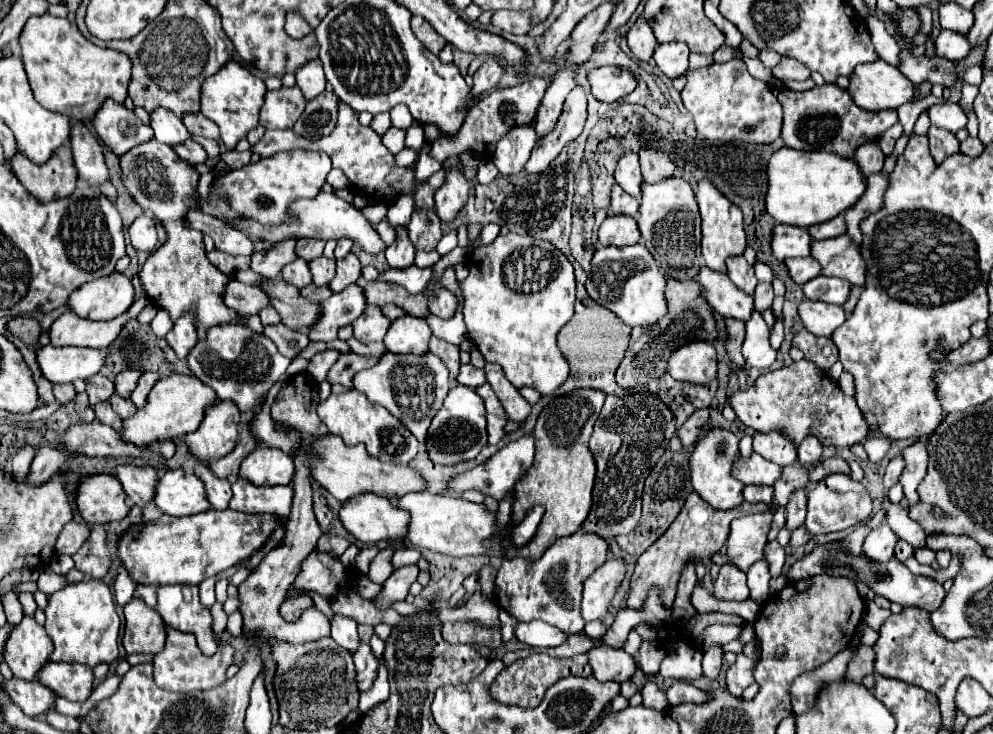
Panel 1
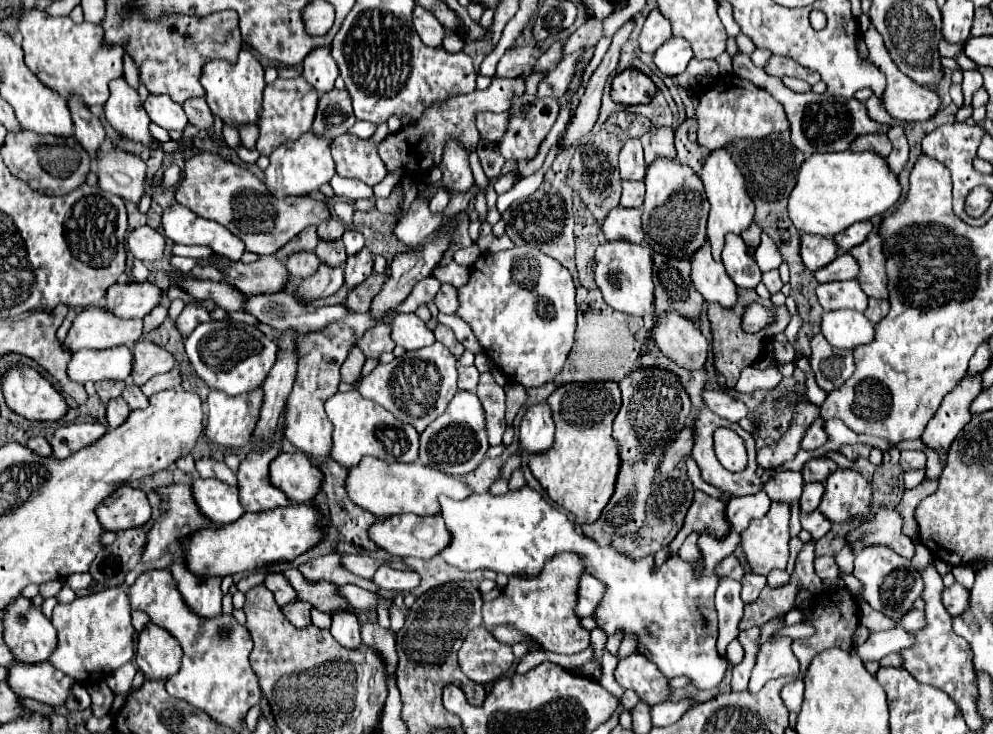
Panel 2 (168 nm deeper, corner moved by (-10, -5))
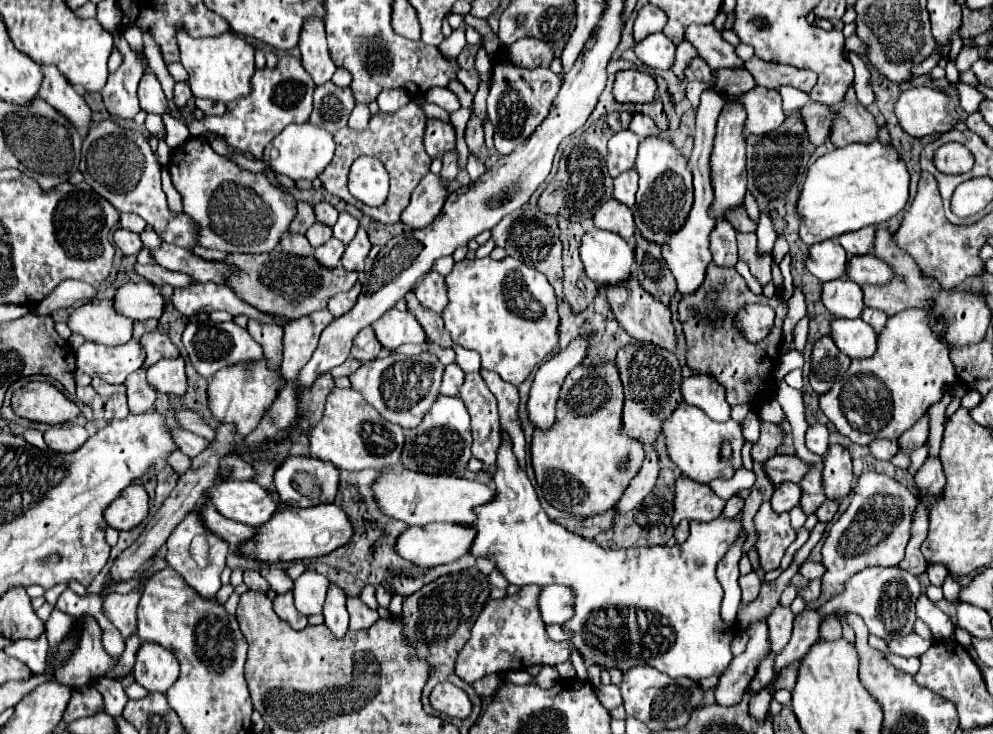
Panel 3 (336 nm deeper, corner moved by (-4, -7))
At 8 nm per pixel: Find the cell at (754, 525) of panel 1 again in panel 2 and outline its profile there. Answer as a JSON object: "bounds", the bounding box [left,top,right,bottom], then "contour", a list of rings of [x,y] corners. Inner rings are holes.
{"bounds":[742,503,790,575],"contour":[[[772,503],[770,511],[750,521],[750,527],[742,533],[742,549],[746,553],[752,573],[768,575],[772,569],[786,569],[788,563],[788,541],[790,541],[790,507],[784,503]]]}

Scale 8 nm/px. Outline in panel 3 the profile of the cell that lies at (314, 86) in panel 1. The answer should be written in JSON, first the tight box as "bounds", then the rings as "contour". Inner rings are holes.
{"bounds":[298,19,336,85],"contour":[[[308,19],[308,23],[304,23],[298,49],[300,49],[302,65],[314,79],[314,85],[324,85],[326,81],[332,79],[336,65],[328,55],[322,19]]]}

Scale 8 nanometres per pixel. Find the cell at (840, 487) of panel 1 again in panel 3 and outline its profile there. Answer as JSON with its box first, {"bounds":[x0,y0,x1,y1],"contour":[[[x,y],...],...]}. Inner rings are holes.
{"bounds":[822,445,852,501],"contour":[[[834,445],[828,449],[822,479],[824,479],[824,493],[828,499],[842,501],[846,495],[852,493],[852,459],[844,447]]]}

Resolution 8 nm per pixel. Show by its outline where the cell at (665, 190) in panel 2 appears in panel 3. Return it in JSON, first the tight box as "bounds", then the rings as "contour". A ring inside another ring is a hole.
{"bounds":[634,137,694,245],"contour":[[[652,137],[640,143],[638,157],[636,157],[636,171],[640,175],[640,187],[638,187],[636,205],[634,205],[636,231],[646,241],[664,245],[670,235],[682,229],[692,209],[692,203],[694,203],[692,173],[688,169],[686,159],[664,137]]]}

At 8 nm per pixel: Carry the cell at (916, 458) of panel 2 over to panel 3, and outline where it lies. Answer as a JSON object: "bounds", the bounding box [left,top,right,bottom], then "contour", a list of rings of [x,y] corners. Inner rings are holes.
{"bounds":[898,415,928,455],"contour":[[[928,415],[924,419],[920,419],[920,423],[916,423],[914,429],[910,429],[908,433],[904,433],[900,439],[898,439],[898,445],[900,445],[900,451],[910,455],[914,449],[922,447],[928,439]]]}

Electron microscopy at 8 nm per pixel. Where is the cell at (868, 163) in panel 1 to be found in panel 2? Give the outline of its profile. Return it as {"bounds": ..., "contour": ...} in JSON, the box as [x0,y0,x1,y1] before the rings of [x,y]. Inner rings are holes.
{"bounds":[850,133,892,157],"contour":[[[868,133],[868,135],[856,137],[850,143],[850,149],[854,149],[854,151],[876,151],[882,157],[888,157],[888,153],[892,151],[892,143],[890,143],[886,133]]]}

